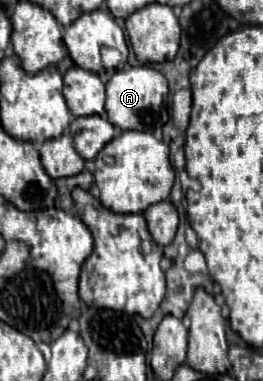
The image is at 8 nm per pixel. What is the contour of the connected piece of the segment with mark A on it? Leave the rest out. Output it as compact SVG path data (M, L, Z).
M146 65L124 67L116 71L106 83L105 111L108 113L108 121L124 131L136 129L156 133L168 119L166 97L168 97L168 81L160 71Z

